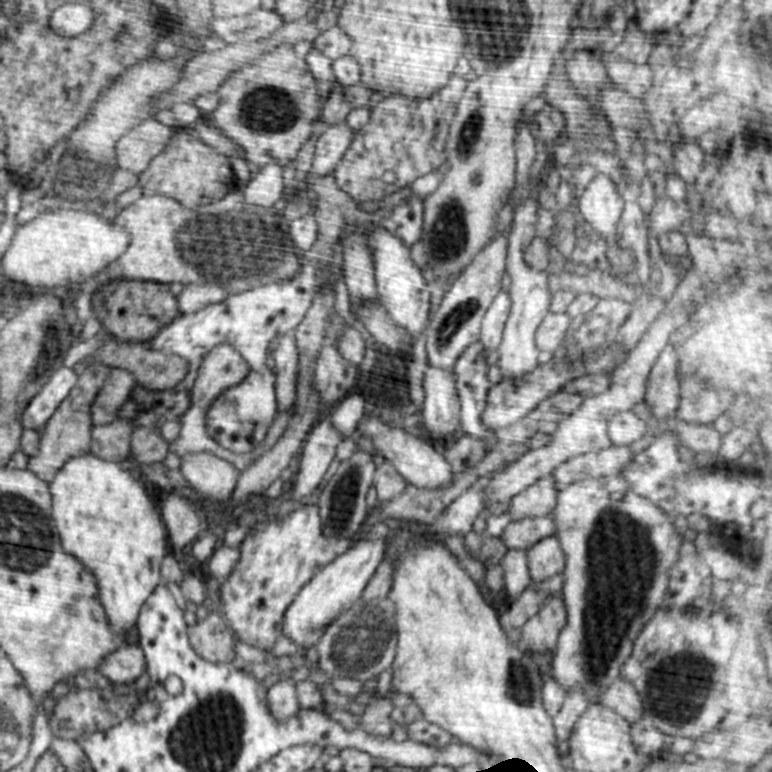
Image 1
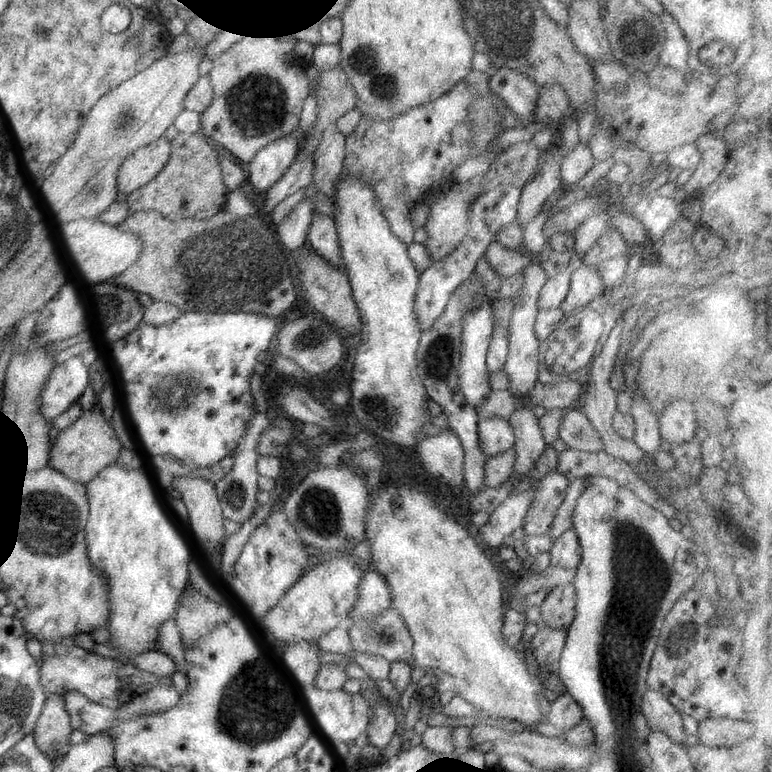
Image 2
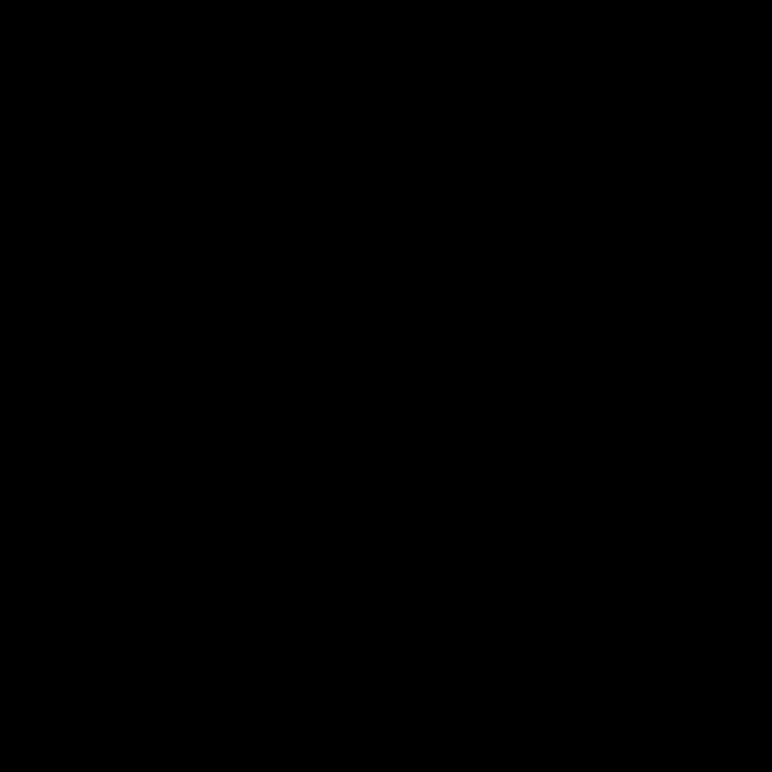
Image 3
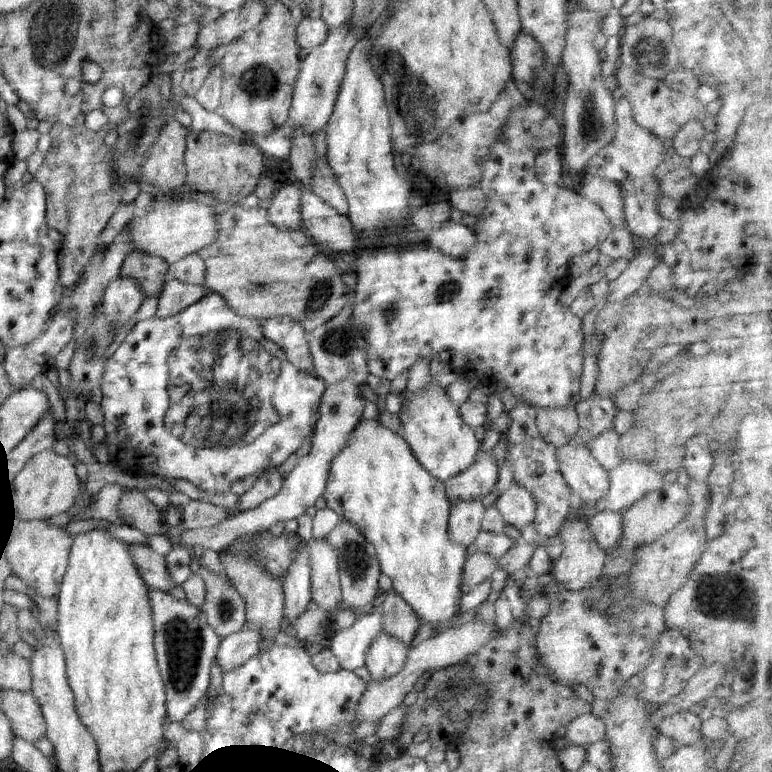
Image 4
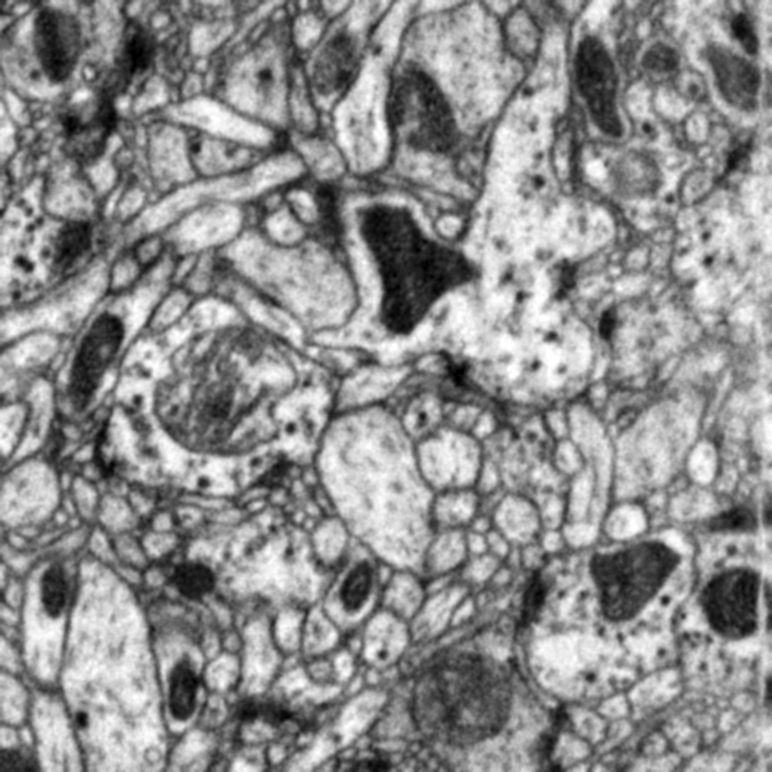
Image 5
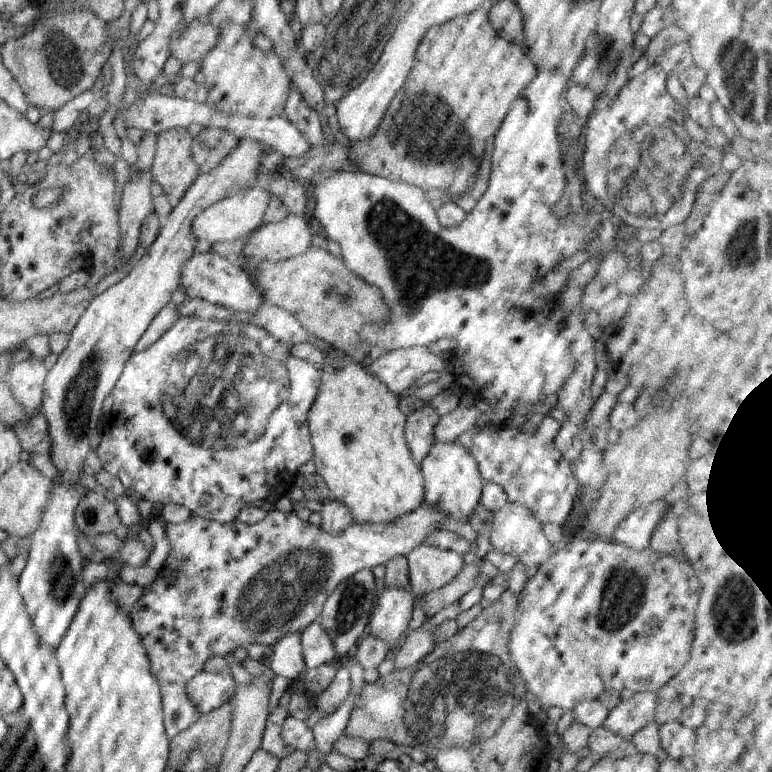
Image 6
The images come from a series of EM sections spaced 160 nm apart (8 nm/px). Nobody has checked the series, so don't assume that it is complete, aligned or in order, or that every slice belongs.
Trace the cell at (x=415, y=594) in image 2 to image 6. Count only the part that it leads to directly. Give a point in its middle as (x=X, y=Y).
(x=358, y=433)

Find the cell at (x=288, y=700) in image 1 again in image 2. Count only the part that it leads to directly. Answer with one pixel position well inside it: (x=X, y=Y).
(x=302, y=659)

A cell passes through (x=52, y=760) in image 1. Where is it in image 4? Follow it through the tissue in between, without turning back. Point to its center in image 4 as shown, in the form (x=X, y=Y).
(x=27, y=718)

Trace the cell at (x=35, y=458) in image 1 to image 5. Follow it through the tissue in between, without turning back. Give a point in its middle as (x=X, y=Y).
(x=29, y=494)

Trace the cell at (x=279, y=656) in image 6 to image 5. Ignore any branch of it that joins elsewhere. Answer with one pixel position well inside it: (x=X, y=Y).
(x=288, y=625)

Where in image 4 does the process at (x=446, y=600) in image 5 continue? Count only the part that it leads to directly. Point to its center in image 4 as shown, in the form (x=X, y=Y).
(x=479, y=568)

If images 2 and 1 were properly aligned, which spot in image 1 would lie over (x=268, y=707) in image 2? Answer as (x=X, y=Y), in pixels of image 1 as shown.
(x=224, y=733)

